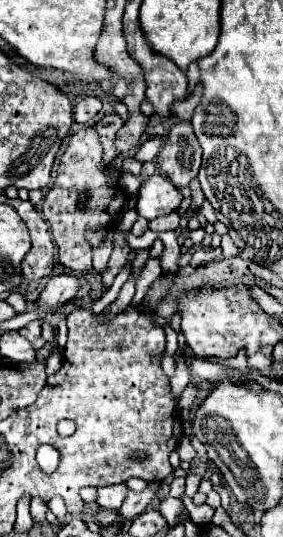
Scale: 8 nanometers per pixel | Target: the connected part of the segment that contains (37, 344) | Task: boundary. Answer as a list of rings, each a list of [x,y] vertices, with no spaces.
[[[32,321],[32,323],[28,323],[26,327],[22,327],[20,331],[18,331],[22,337],[26,337],[30,343],[32,343],[32,347],[34,349],[42,349],[44,347],[44,339],[42,339],[42,335],[40,335],[40,321]]]

